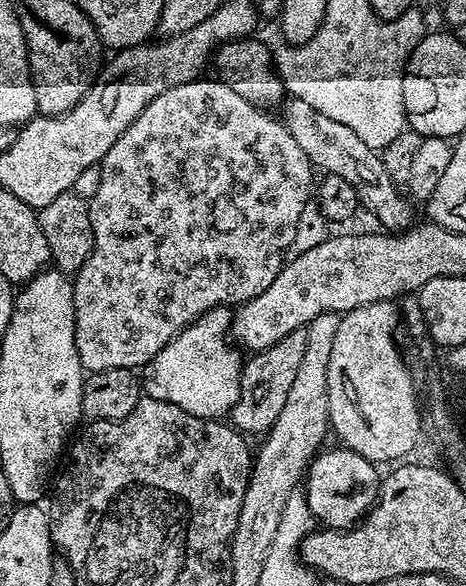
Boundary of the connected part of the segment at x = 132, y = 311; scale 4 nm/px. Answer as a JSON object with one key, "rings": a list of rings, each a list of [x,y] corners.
{"rings":[[[220,79],[206,81],[190,81],[181,83],[181,87],[173,87],[157,99],[153,99],[137,115],[137,119],[124,133],[119,136],[117,143],[109,147],[99,165],[101,171],[101,187],[97,187],[97,195],[89,202],[91,211],[91,254],[85,259],[78,273],[74,274],[75,287],[75,342],[77,355],[84,370],[96,373],[106,369],[138,370],[146,366],[165,346],[172,337],[179,336],[181,329],[187,328],[196,315],[208,307],[238,307],[244,301],[252,301],[273,279],[285,264],[284,253],[287,244],[294,237],[298,217],[307,202],[313,197],[313,166],[311,161],[301,151],[297,139],[289,135],[282,120],[270,117],[269,112],[237,95],[237,92]]]}

